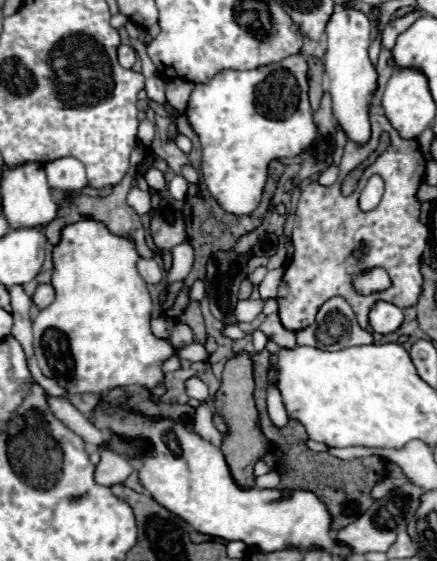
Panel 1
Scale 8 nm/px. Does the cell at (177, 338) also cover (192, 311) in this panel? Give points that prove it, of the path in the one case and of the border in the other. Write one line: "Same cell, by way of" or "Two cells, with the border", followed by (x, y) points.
Two cells, with the border (178, 323), (187, 323), (190, 326), (190, 329), (192, 329), (193, 331), (193, 341)

